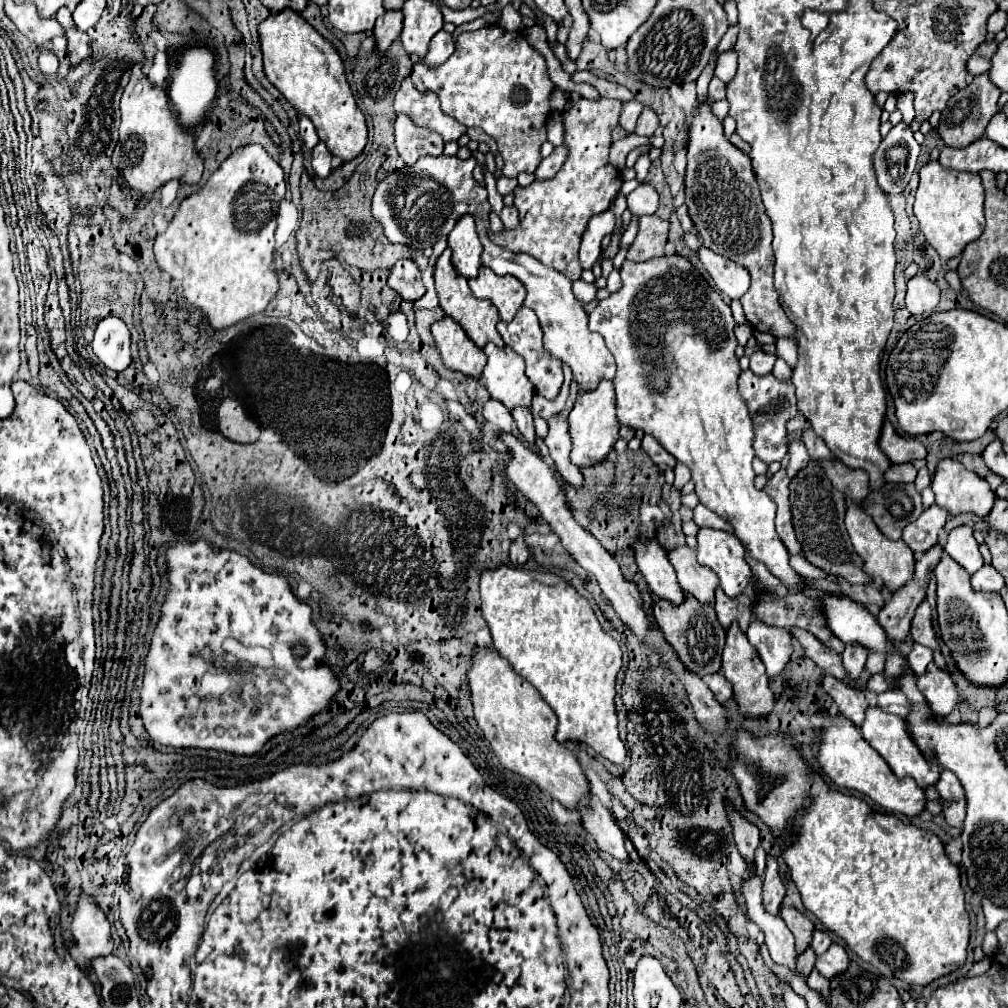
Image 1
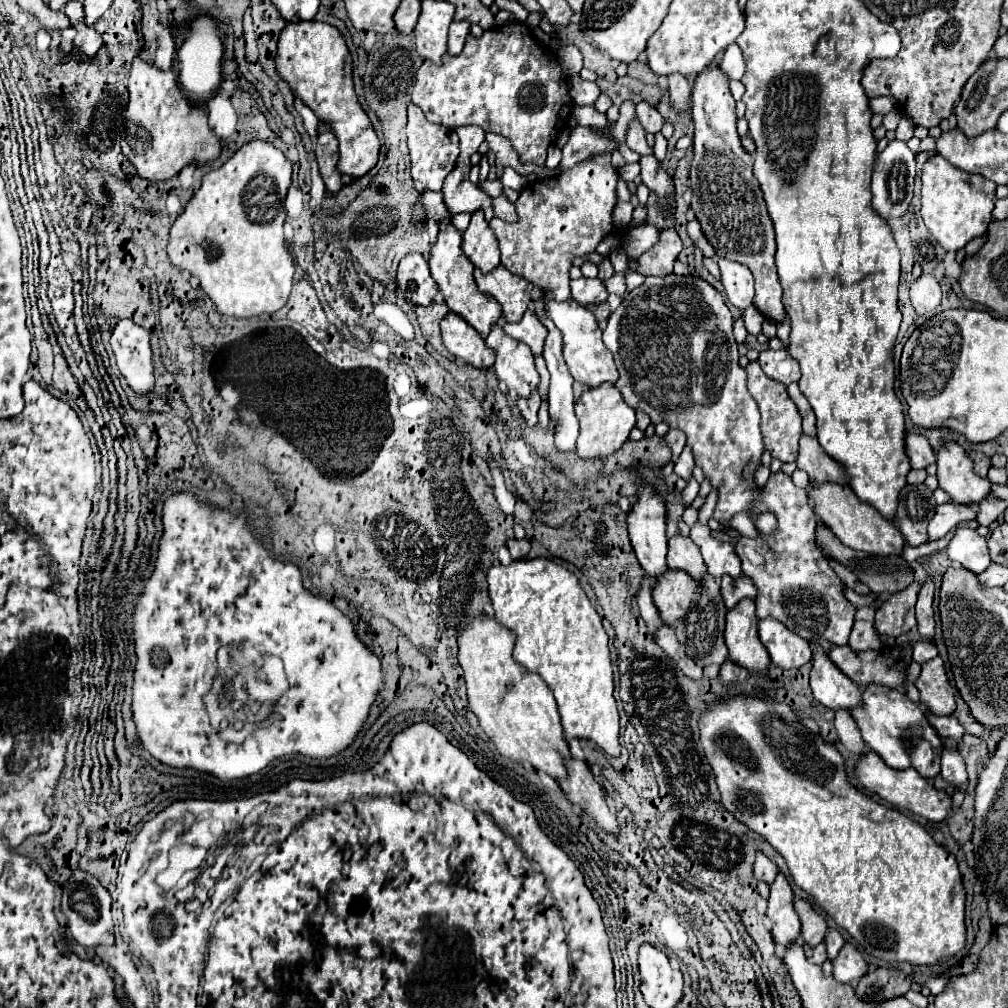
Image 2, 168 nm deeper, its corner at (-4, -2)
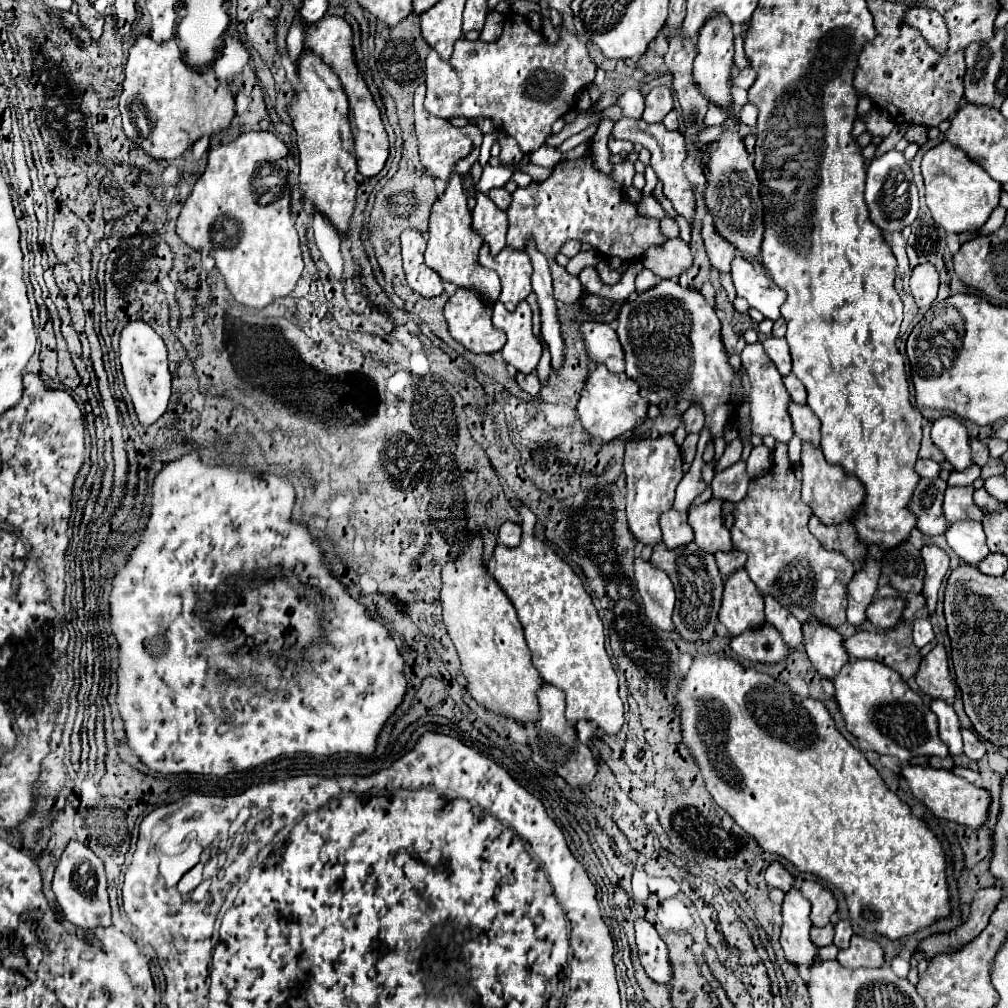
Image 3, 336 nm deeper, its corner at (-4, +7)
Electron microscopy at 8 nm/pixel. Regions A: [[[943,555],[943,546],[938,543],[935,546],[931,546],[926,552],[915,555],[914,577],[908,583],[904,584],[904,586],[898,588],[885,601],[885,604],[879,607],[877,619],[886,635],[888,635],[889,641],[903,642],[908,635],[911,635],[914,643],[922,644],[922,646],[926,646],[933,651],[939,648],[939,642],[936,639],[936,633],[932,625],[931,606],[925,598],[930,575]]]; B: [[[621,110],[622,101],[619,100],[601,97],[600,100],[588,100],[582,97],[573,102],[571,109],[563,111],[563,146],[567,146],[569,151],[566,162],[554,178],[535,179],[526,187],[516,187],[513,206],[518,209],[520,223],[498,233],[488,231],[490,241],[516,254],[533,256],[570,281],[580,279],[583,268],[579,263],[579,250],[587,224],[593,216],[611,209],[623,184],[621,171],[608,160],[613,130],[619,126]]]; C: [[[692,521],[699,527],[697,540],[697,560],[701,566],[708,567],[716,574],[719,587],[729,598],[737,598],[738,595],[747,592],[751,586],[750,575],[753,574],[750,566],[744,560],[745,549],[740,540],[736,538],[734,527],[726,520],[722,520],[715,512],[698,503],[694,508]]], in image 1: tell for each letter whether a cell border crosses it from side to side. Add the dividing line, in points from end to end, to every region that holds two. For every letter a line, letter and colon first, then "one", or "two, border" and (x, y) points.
A: two, border (924, 598), (911, 617), (909, 634)
B: one
C: two, border (699, 528), (709, 526), (734, 534)

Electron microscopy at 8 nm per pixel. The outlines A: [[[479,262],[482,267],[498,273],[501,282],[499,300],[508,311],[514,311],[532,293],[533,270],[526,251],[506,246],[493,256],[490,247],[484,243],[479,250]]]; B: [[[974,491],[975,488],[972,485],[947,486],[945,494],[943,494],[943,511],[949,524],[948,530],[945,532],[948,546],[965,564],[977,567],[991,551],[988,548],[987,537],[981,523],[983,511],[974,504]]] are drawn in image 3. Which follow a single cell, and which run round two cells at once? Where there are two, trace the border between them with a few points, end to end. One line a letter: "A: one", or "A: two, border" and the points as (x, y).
A: one
B: two, border (980, 521), (964, 518), (949, 524)

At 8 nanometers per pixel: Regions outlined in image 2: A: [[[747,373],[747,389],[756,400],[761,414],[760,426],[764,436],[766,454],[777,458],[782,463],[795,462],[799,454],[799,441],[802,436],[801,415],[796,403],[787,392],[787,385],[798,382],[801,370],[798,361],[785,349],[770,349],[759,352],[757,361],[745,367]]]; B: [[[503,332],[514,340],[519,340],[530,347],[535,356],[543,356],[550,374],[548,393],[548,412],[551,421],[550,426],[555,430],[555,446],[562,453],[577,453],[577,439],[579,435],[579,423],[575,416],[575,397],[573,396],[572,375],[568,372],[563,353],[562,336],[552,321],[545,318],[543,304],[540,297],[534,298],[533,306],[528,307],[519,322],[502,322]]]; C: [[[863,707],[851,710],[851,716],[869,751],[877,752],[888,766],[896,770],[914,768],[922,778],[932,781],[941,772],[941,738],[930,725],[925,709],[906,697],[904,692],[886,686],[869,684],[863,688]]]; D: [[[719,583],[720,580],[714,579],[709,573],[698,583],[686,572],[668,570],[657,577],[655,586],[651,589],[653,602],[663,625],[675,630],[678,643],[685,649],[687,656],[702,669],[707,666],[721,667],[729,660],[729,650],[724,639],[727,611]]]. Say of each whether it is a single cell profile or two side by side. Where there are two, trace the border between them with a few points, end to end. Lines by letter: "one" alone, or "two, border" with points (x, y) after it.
A: two, border (757, 360), (759, 368), (764, 373), (786, 385)
B: two, border (533, 305), (536, 317), (546, 328), (545, 340), (542, 344), (543, 355)
C: one
D: one

